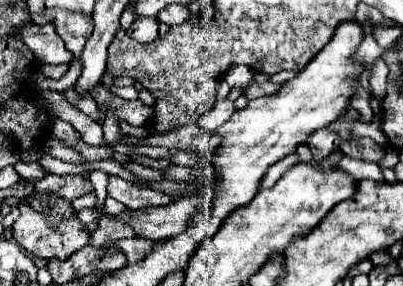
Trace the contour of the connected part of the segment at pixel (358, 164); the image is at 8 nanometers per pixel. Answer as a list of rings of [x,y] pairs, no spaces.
[[[344,156],[344,160],[346,162],[352,160],[352,176],[356,180],[360,180],[360,178],[370,178],[370,180],[376,180],[376,182],[382,182],[384,180],[382,178],[382,170],[380,170],[378,164],[364,162],[364,160],[356,160],[356,158],[346,158],[346,156]]]

